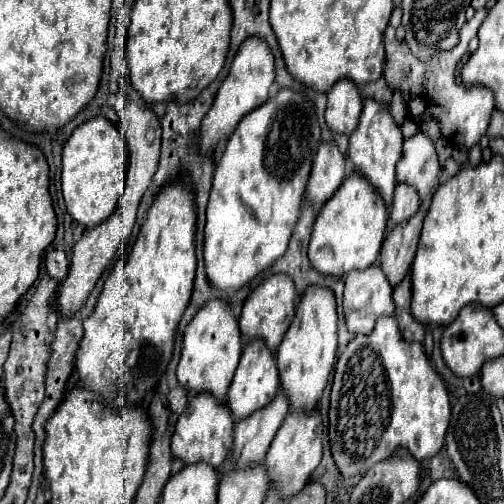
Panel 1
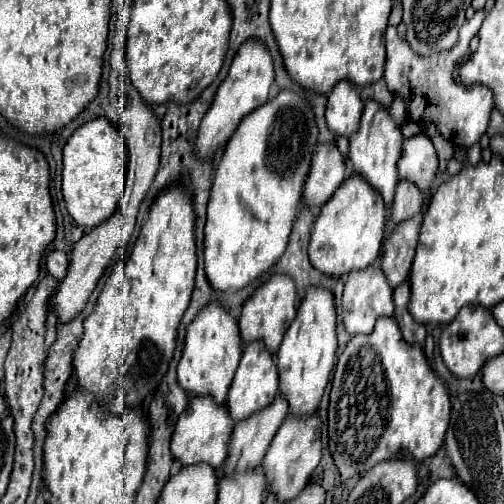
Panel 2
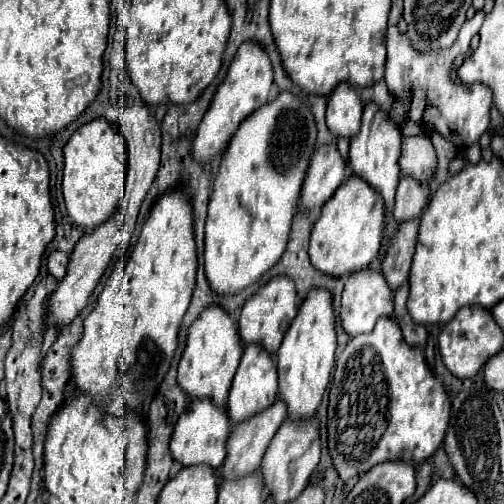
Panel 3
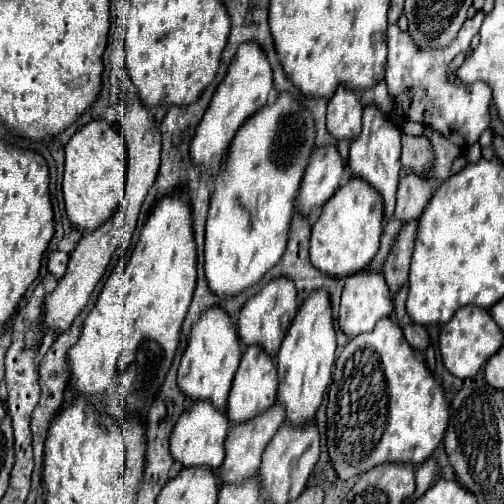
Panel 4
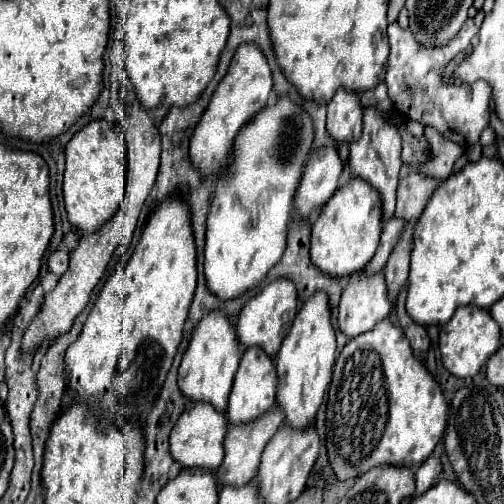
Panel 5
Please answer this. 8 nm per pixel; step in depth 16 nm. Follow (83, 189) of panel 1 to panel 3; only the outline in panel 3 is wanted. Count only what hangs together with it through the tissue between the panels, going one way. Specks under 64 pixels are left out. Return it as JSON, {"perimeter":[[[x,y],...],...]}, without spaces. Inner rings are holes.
{"perimeter":[[[96,118],[80,126],[64,146],[62,194],[68,216],[84,230],[92,230],[106,222],[124,194],[126,169],[126,142],[118,130],[106,122],[106,118]]]}

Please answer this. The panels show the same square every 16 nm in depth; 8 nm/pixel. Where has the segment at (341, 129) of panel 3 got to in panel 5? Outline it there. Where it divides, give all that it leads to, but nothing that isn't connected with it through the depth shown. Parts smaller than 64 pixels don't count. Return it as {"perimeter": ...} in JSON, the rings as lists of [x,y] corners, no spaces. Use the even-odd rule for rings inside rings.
{"perimeter":[[[338,88],[334,98],[328,102],[326,128],[334,140],[352,142],[362,132],[362,104],[356,92]]]}

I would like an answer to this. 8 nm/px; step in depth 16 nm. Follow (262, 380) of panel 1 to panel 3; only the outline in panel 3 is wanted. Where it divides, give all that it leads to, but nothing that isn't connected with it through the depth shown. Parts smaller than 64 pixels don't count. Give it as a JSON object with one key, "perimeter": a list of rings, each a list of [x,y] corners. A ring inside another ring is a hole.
{"perimeter":[[[250,344],[244,348],[240,366],[236,370],[236,376],[232,380],[232,388],[228,394],[228,416],[232,422],[248,420],[250,416],[262,412],[276,400],[276,364],[260,344]]]}

